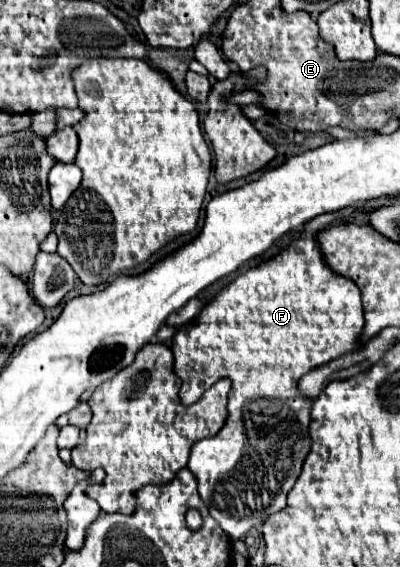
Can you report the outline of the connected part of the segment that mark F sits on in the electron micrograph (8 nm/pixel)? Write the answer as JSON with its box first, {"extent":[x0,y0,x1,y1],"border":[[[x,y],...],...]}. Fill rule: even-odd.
{"extent":[171,212,363,542],"border":[[[345,212],[325,214],[307,222],[305,230],[291,242],[291,246],[259,266],[239,274],[215,298],[211,298],[209,304],[205,304],[195,320],[181,326],[171,340],[171,350],[175,356],[173,370],[183,382],[179,392],[183,404],[197,402],[199,396],[219,378],[231,378],[233,382],[227,404],[227,422],[213,438],[195,442],[187,464],[187,468],[197,476],[201,500],[207,504],[209,514],[219,522],[231,542],[243,538],[251,528],[259,528],[269,514],[281,510],[285,506],[287,492],[293,488],[301,472],[303,460],[311,446],[311,402],[299,396],[299,378],[311,368],[323,366],[329,360],[359,348],[359,334],[363,328],[361,292],[351,278],[335,274],[323,264],[321,252],[313,240],[317,226],[327,226],[341,216],[345,216]]]}

